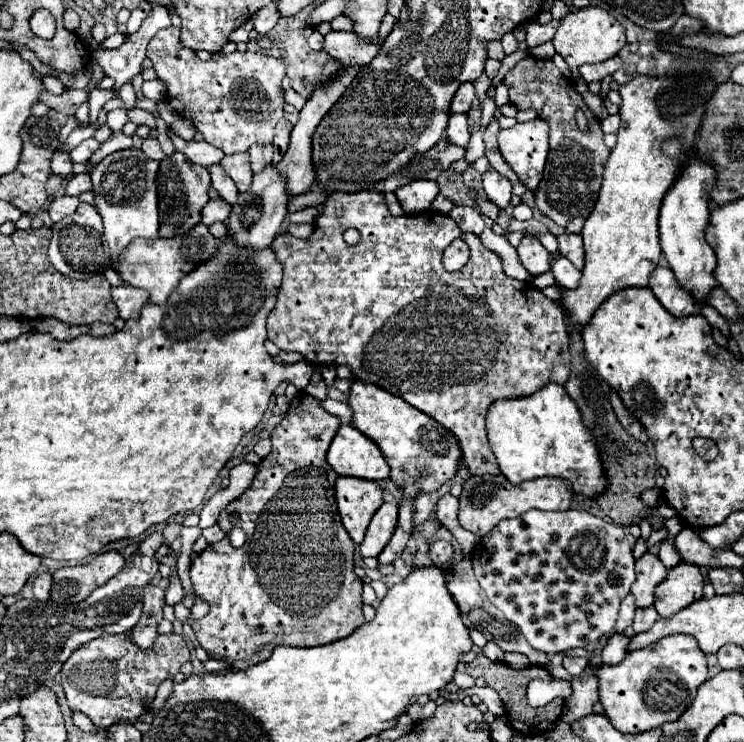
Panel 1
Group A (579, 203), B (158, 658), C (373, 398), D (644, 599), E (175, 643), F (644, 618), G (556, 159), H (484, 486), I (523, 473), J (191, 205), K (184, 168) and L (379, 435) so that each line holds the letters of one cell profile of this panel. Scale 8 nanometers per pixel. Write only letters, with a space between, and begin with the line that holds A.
A G
B E
C L
D
F
H
I
J K

